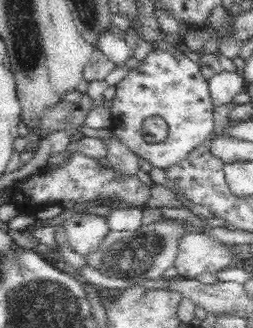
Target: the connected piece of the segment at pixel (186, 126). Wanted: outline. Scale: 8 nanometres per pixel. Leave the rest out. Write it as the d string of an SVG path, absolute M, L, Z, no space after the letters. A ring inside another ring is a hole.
M159 52L159 54L149 54L145 60L141 61L139 68L117 83L117 94L113 99L110 114L112 117L112 130L133 154L141 160L147 160L154 168L168 170L171 166L184 162L185 158L201 144L206 144L213 132L213 112L214 106L209 93L208 81L201 73L201 66L189 60L181 52L169 54L169 52ZM149 117L161 117L169 125L168 136L163 142L149 144L142 137L142 122Z

